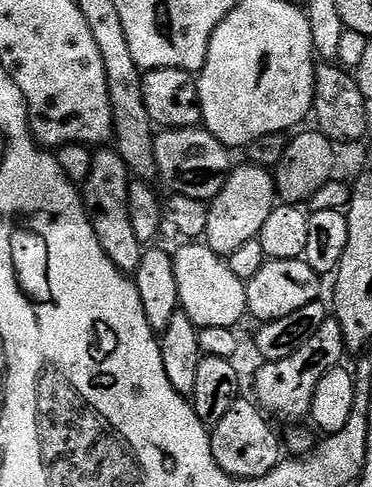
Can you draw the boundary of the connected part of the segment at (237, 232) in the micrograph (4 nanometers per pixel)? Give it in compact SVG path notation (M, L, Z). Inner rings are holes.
M245 162L242 168L234 167L225 180L223 190L219 190L217 197L209 204L204 243L208 244L216 256L227 258L239 250L243 242L251 242L260 237L267 217L278 203L277 184L270 169L256 162Z

